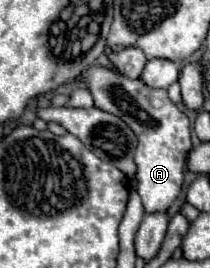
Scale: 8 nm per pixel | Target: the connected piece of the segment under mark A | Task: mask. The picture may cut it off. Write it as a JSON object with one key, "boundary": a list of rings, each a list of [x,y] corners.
{"boundary":[[[94,65],[80,75],[80,81],[92,93],[98,109],[120,115],[122,121],[126,121],[126,125],[130,125],[130,129],[136,133],[138,195],[142,197],[146,213],[166,211],[178,197],[184,183],[186,159],[192,149],[190,119],[168,99],[166,89],[152,89],[142,79],[130,79],[116,69]]]}

